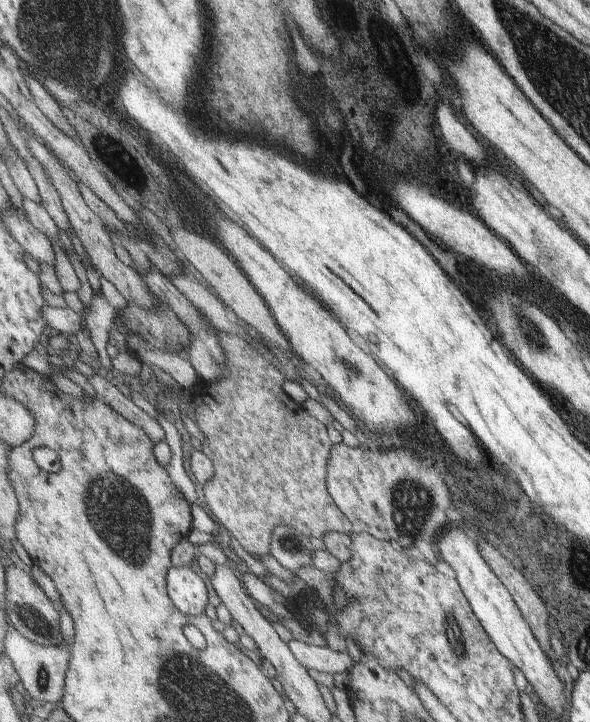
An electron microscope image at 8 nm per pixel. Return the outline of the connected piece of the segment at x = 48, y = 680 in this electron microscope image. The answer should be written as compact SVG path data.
M62 610L62 614L63 638L65 639L63 647L59 647L58 645L44 646L28 640L28 637L23 632L14 628L8 618L10 634L7 638L6 652L13 660L13 665L21 672L22 683L28 692L28 697L31 695L34 699L43 700L45 703L60 703L64 696L67 676L71 669L73 642L76 640L77 630L75 621L69 612Z

